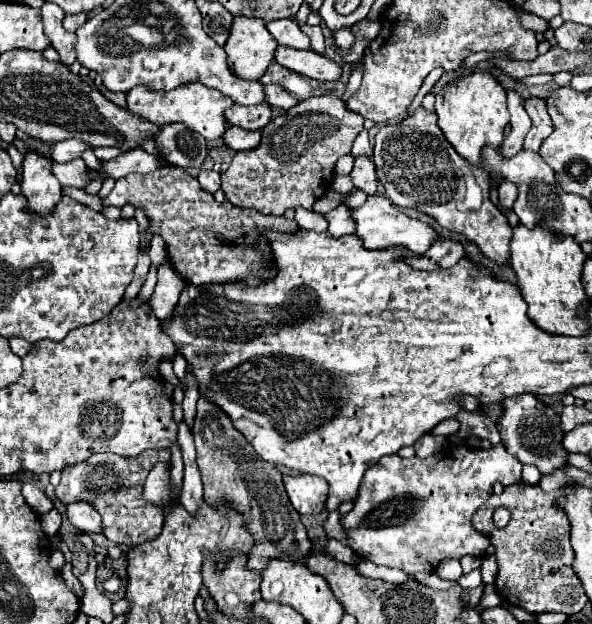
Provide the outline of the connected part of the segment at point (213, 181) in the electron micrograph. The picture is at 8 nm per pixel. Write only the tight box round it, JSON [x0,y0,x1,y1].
[197,170,221,194]

